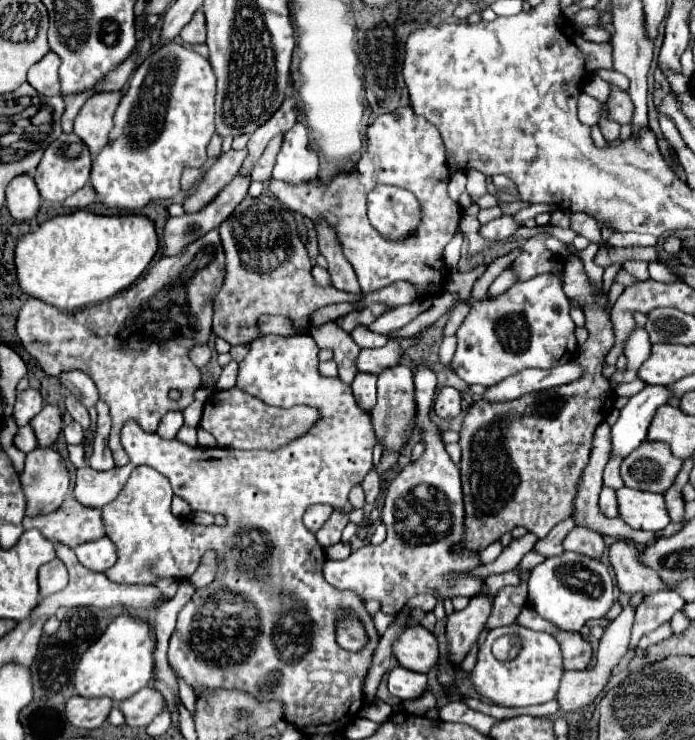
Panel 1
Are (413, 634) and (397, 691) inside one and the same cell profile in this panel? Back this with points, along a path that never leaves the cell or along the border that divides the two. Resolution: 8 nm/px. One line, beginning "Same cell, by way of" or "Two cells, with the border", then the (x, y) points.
Two cells, with the border (396, 664), (400, 664), (402, 667), (410, 669), (410, 671), (417, 671), (420, 673), (427, 674)

